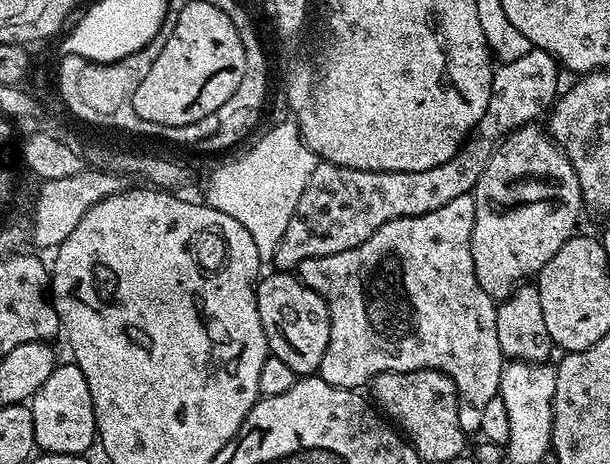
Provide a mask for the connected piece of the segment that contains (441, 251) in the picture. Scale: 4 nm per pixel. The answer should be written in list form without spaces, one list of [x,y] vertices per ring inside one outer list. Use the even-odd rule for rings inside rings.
[[[463,194],[458,196],[458,200],[450,200],[450,204],[442,204],[442,208],[434,208],[434,212],[426,212],[422,216],[395,218],[382,224],[382,228],[378,228],[378,232],[374,232],[374,236],[370,236],[370,240],[358,244],[358,248],[338,252],[334,256],[318,256],[302,260],[302,264],[298,268],[299,278],[307,286],[314,288],[314,292],[318,292],[318,296],[322,296],[322,300],[330,312],[330,344],[326,344],[326,356],[322,356],[318,377],[326,380],[326,384],[356,390],[367,387],[380,373],[414,372],[420,369],[440,370],[457,386],[461,426],[465,433],[472,436],[479,431],[482,424],[482,412],[486,409],[486,404],[497,398],[500,393],[500,374],[504,371],[506,359],[498,344],[497,303],[489,294],[482,292],[482,284],[478,284],[478,276],[474,276],[474,256],[470,256],[470,240],[474,228],[475,211],[475,197],[472,194]]]

